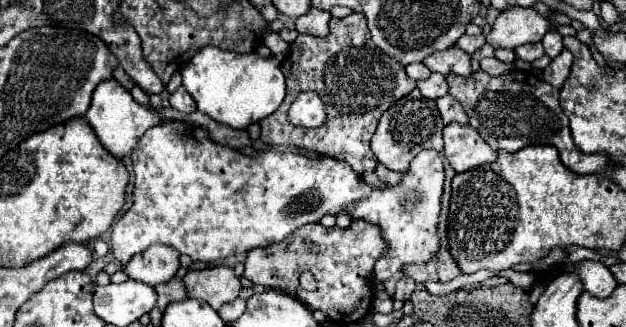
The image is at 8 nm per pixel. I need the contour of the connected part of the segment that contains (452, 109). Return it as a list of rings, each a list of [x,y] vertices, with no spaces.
[[[446,94],[446,96],[438,98],[438,100],[436,100],[436,104],[438,104],[438,110],[440,110],[440,116],[442,116],[444,124],[450,124],[450,122],[468,124],[468,116],[466,116],[466,112],[464,112],[462,104],[460,104],[454,96]]]

